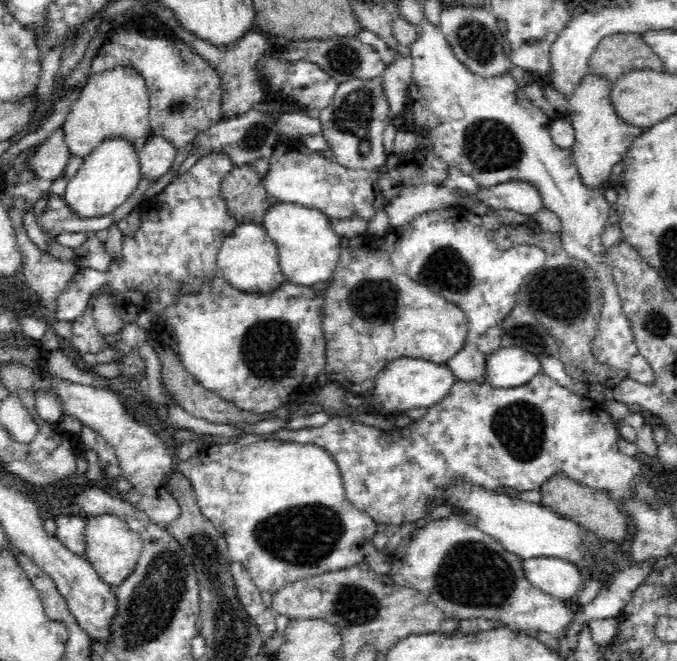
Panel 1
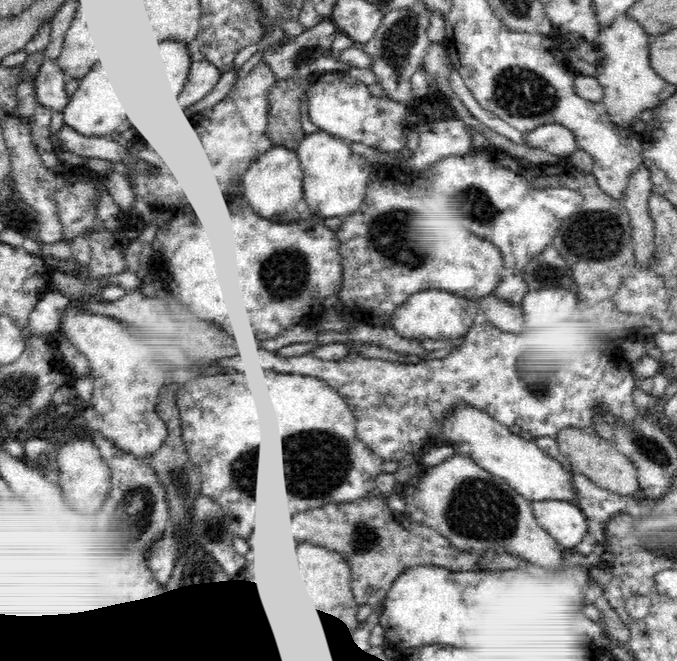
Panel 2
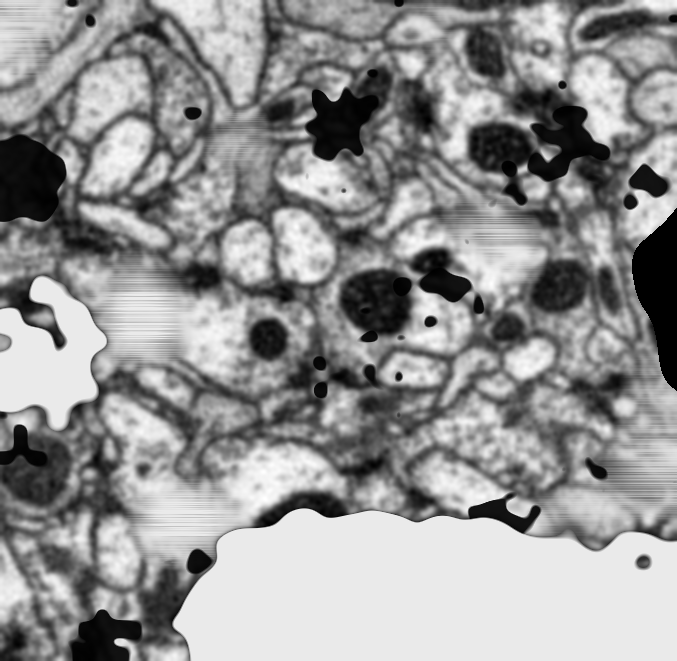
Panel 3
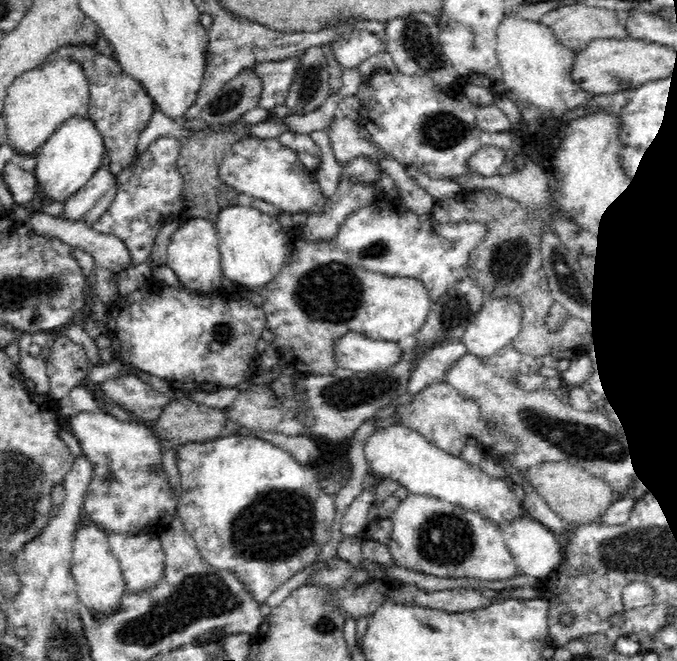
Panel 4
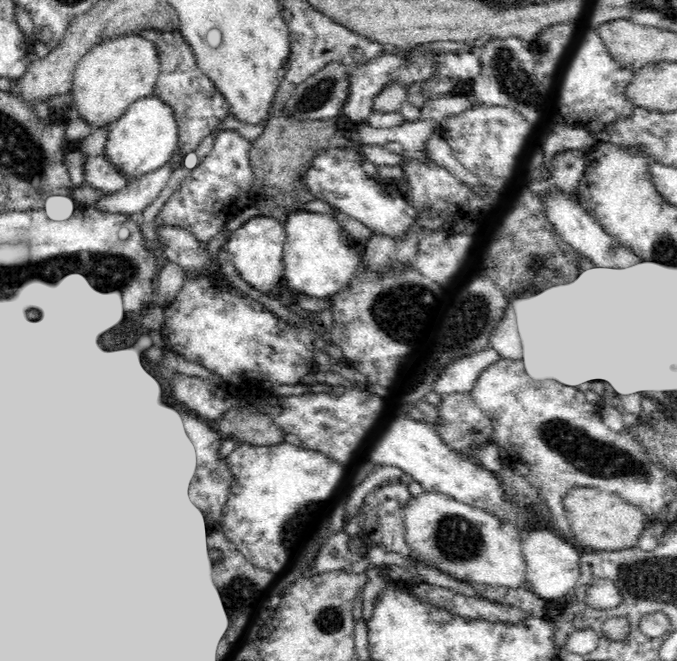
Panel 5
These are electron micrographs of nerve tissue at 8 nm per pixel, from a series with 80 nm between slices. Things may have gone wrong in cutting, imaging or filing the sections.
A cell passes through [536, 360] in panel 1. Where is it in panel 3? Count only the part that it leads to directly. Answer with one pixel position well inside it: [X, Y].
[527, 361]

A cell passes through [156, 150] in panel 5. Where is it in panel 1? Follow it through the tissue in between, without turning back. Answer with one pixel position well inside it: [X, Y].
[113, 170]

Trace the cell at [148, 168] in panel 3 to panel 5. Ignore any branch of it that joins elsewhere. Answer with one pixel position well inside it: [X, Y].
[134, 198]

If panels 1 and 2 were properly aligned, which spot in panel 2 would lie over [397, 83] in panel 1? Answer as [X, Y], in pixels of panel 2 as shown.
[431, 23]

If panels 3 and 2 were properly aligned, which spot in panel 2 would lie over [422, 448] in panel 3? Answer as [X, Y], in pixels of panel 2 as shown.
[437, 386]

